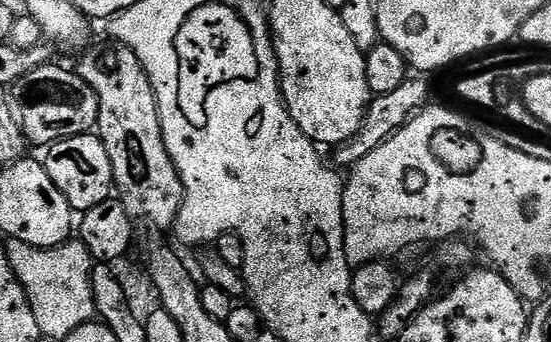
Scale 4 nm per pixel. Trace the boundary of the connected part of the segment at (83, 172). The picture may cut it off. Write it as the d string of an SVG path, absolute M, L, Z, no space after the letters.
M88 134L59 140L46 149L47 157L42 157L42 164L53 178L53 186L65 194L65 202L69 202L72 213L82 214L93 210L93 206L101 206L101 202L112 199L115 188L113 166L109 162L109 154L100 142L98 135Z

